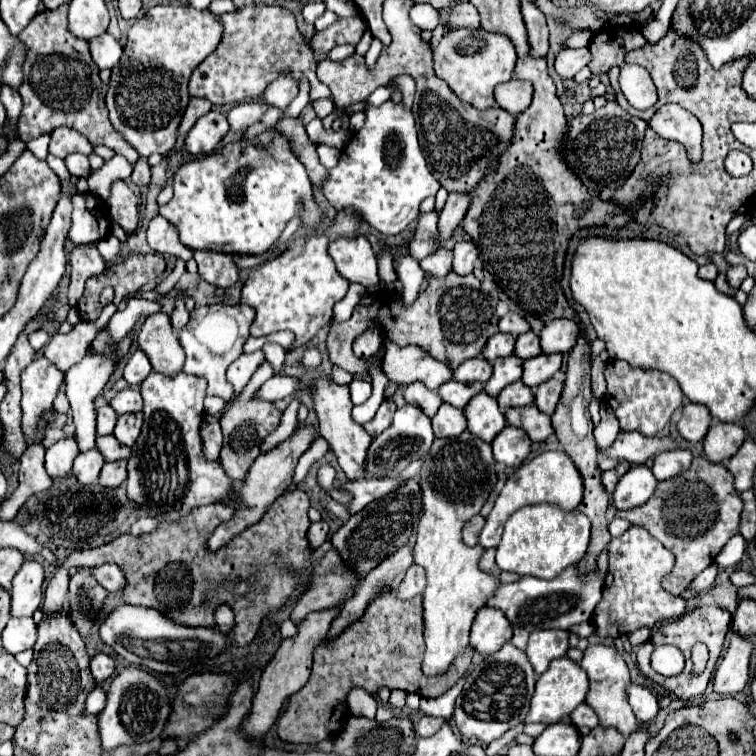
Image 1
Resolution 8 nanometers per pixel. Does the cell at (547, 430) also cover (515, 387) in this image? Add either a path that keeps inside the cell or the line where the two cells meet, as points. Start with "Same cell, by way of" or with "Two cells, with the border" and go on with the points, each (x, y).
Two cells, with the border (504, 411), (506, 411), (508, 408), (529, 406), (530, 404), (534, 403)

